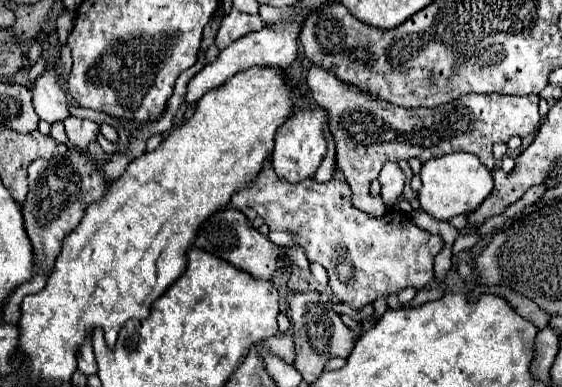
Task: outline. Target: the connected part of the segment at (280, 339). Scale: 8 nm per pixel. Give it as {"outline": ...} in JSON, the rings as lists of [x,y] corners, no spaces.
{"outline":[[[276,334],[270,340],[260,342],[258,346],[266,346],[270,352],[278,354],[280,358],[284,358],[288,364],[294,362],[294,340],[290,334]]]}

